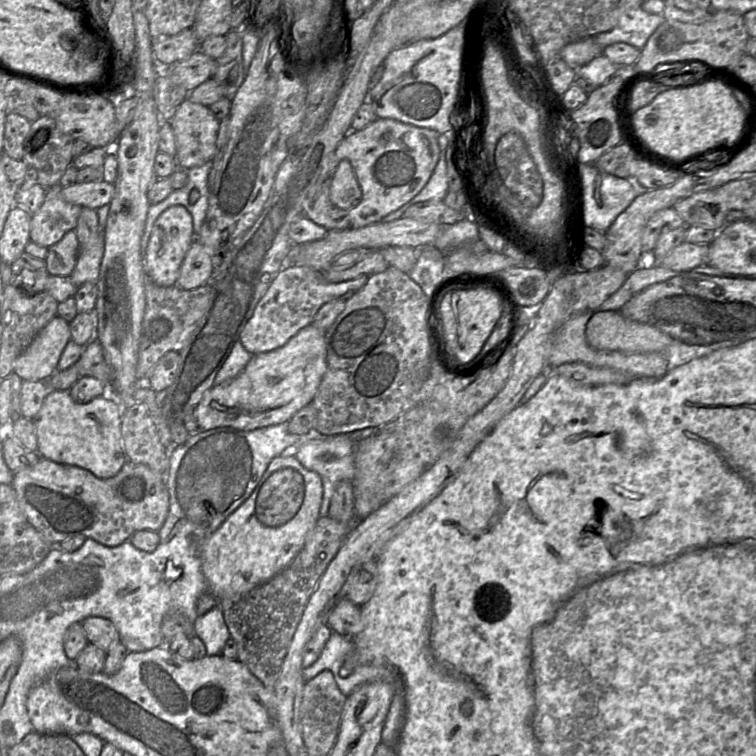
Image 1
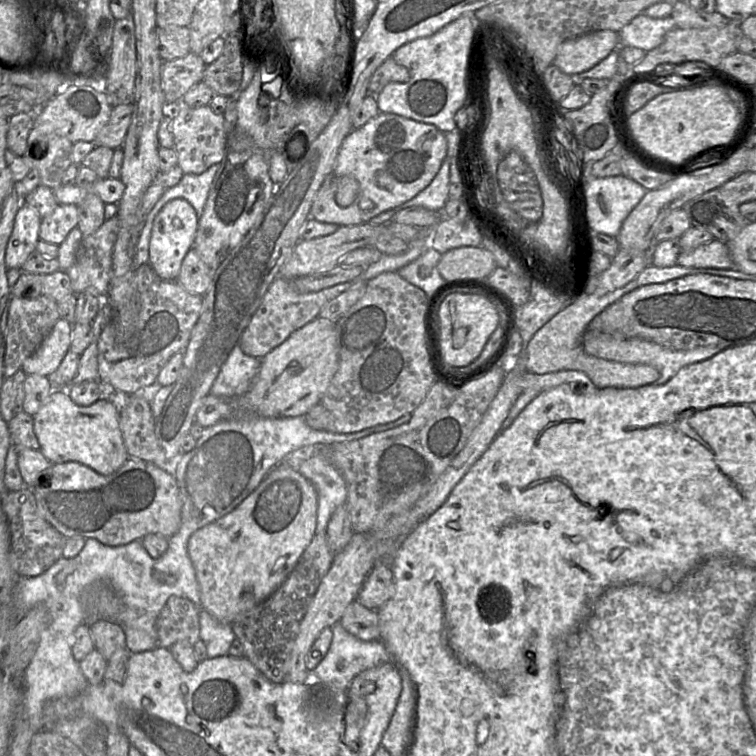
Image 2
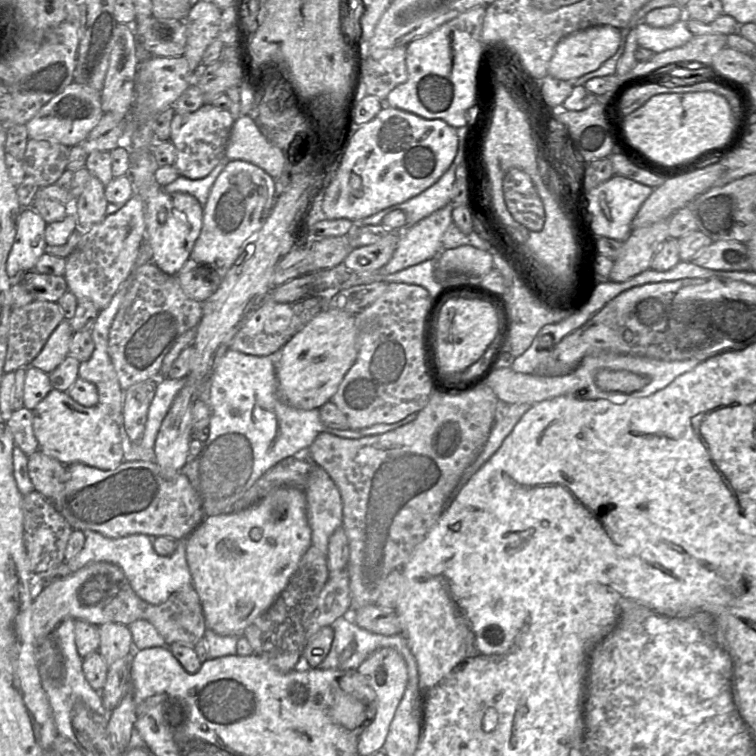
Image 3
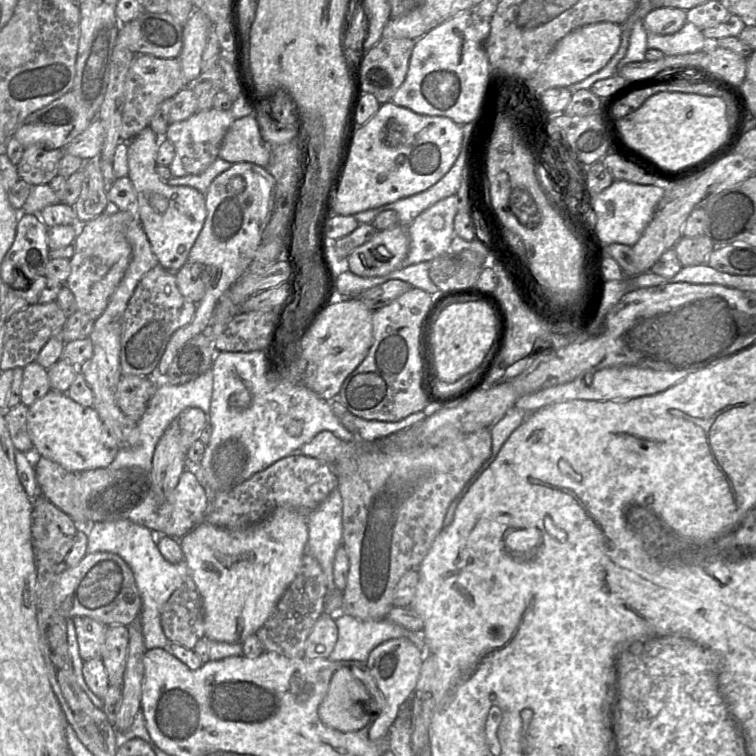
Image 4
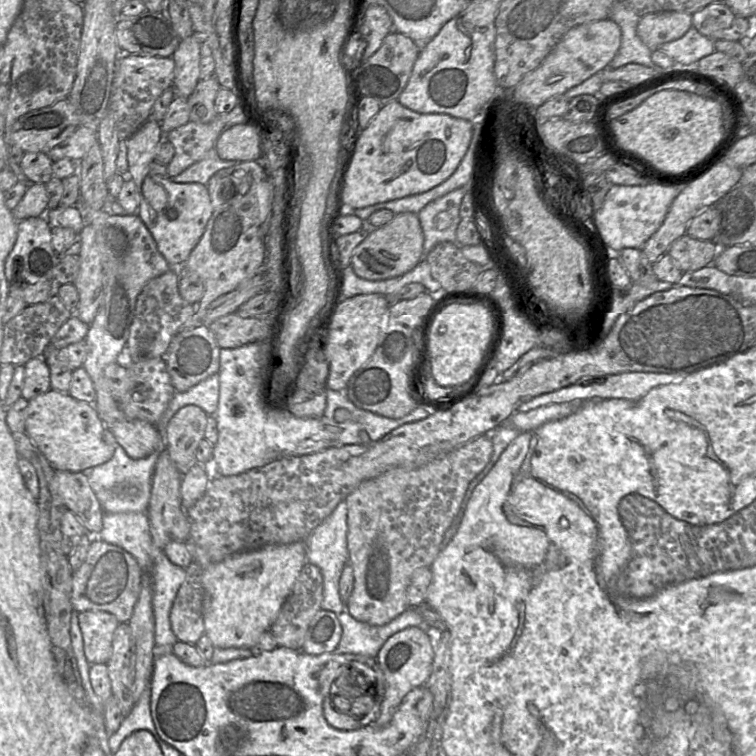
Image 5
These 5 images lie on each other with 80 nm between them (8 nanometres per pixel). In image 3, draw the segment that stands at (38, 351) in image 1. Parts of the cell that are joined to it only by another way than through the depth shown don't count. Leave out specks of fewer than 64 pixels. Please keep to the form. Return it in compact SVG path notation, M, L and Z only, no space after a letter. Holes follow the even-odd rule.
M64 319L51 333L41 352L31 362L31 366L50 374L69 354L73 333L69 320Z

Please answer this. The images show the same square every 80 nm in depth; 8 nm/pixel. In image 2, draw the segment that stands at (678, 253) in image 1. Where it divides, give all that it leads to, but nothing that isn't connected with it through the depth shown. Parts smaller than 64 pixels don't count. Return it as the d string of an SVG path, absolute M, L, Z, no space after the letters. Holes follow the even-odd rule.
M713 239L691 251L681 251L677 264L692 268L733 268L734 263L726 242Z

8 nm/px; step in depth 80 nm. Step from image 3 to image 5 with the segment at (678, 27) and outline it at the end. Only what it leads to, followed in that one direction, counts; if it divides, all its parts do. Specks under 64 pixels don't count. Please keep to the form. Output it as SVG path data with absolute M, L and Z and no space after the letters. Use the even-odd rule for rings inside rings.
M691 27L681 38L665 43L659 49L677 64L695 65L715 51L714 40Z

